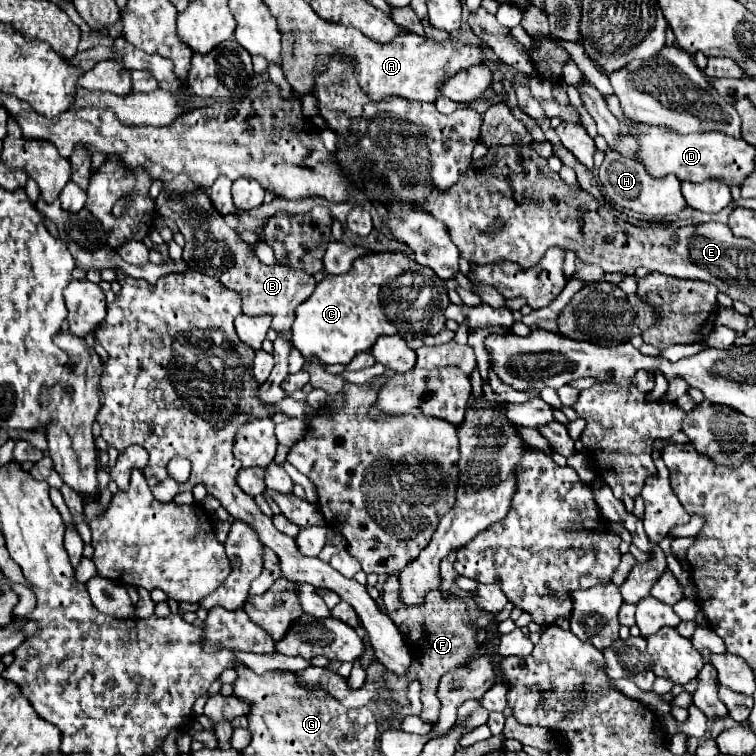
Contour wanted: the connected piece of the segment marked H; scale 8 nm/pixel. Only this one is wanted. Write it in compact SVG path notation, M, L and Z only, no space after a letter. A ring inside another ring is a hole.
M611 150L605 154L605 160L599 168L599 180L605 186L609 200L613 200L615 204L619 204L627 210L643 214L643 216L659 218L659 216L667 216L667 214L679 214L687 206L685 198L681 196L681 180L677 180L677 176L653 178L647 174L647 170L637 160L625 158Z

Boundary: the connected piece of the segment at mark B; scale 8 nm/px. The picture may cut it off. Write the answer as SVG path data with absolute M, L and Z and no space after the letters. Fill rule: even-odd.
M197 190L193 194L187 194L183 198L167 200L165 194L159 194L155 200L157 212L161 216L167 216L177 222L179 232L185 236L185 248L183 248L183 260L189 268L205 272L207 276L213 276L225 284L225 288L235 290L241 296L243 314L247 316L259 316L259 314L271 314L273 316L273 330L283 336L285 340L291 340L291 324L295 320L295 308L305 302L311 292L315 290L315 278L307 272L289 268L285 264L279 264L275 260L273 266L263 264L251 244L243 242L241 236L227 226L225 218L213 208L209 196L203 190Z

